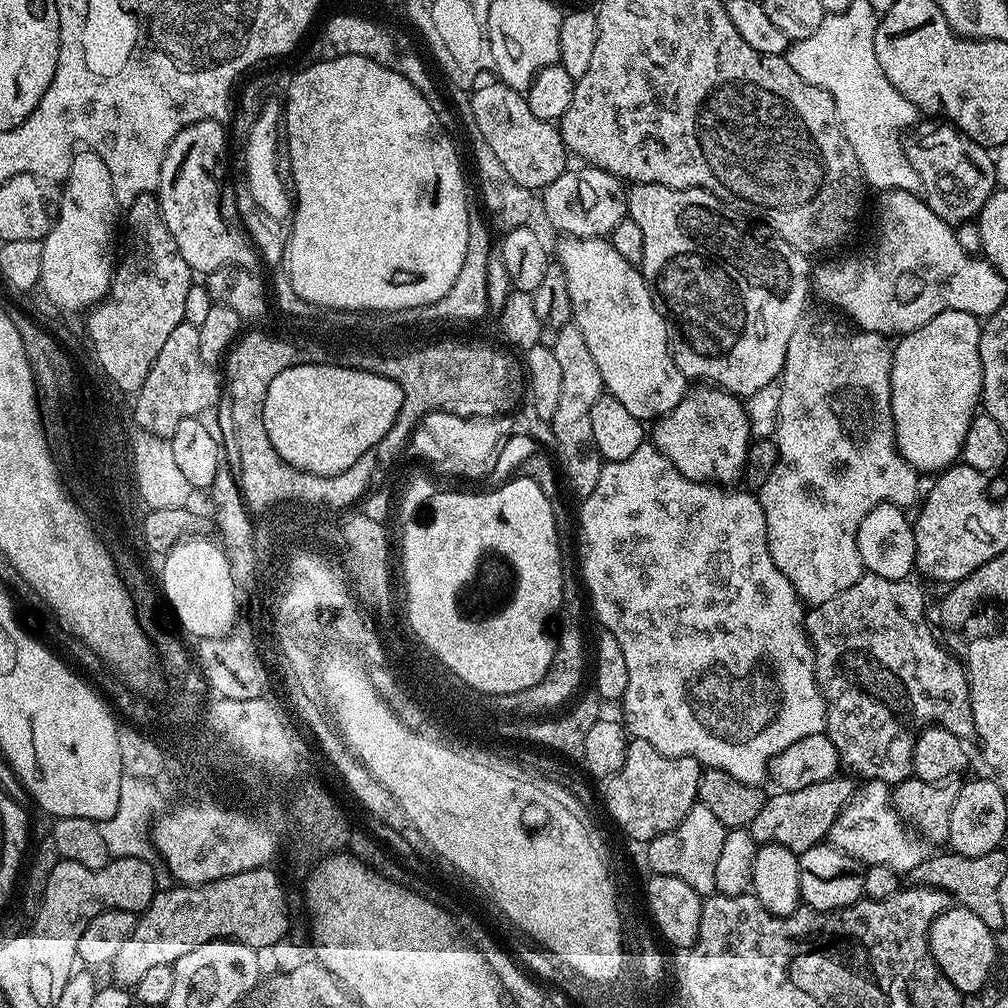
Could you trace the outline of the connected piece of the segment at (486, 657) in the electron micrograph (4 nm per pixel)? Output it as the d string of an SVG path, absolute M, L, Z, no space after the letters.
M525 478L517 479L501 488L493 487L481 496L436 496L436 500L432 500L432 505L419 518L407 521L409 524L404 528L404 545L400 548L400 560L404 563L402 582L406 591L412 592L412 625L420 631L420 643L474 691L490 695L514 694L526 690L540 681L546 670L550 670L550 662L556 653L556 641L553 633L548 633L548 623L566 593L559 554L559 531L555 526L556 512L537 483Z

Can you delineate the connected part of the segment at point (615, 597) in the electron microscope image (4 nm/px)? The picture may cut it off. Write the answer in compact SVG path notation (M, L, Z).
M651 442L640 444L638 450L634 450L634 454L630 454L630 458L607 461L602 474L598 474L598 486L594 486L592 493L579 501L580 526L578 522L578 532L580 528L580 538L578 534L578 572L581 577L584 575L584 584L588 587L588 596L592 599L592 608L596 611L597 618L600 619L601 625L599 627L603 631L614 634L614 638L618 638L618 646L622 646L622 655L626 658L627 681L626 694L622 701L622 707L624 707L622 720L626 725L627 731L635 739L650 742L650 746L654 746L654 750L658 750L662 754L666 754L667 756L689 756L698 761L704 768L726 770L726 774L734 774L734 778L738 778L738 782L760 786L765 783L763 780L767 781L769 779L770 765L773 758L778 754L782 754L782 750L786 750L786 746L794 746L794 742L798 742L802 738L810 738L810 734L818 734L825 731L828 723L828 702L824 699L820 684L816 681L816 656L812 652L812 644L808 641L808 631L804 629L806 605L794 590L790 578L786 578L786 574L782 574L782 570L778 570L778 566L774 566L774 558L770 558L770 546L766 538L766 514L762 510L759 499L751 491L743 490L744 492L735 492L736 490L732 486L721 486L703 480L686 478L676 469L674 462L670 462L670 458L666 454L659 452L655 444Z

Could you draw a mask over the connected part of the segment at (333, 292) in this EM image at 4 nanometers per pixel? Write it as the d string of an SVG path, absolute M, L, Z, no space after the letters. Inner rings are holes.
M343 56L333 60L317 59L317 64L312 64L309 68L304 68L288 84L288 101L283 101L282 132L288 135L288 160L292 163L292 184L296 187L294 193L294 215L292 225L288 232L287 260L288 269L292 272L294 286L300 288L303 296L308 296L308 300L317 300L319 304L344 304L344 308L404 308L404 304L424 304L424 300L431 304L439 302L454 286L454 278L458 278L458 270L462 270L462 262L466 258L466 238L468 237L468 192L464 189L464 172L460 169L460 156L456 153L456 148L452 145L452 140L448 137L448 132L443 128L441 117L437 116L436 109L426 102L424 95L405 76L374 62L370 58L361 56Z

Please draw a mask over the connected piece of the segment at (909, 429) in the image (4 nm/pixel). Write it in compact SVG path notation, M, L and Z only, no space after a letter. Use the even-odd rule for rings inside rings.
M945 310L944 312L939 312L934 318L930 318L930 322L926 322L926 326L922 326L913 332L906 332L895 341L892 350L891 390L892 421L896 431L896 449L902 454L902 458L906 458L906 462L910 462L910 466L916 469L917 473L925 474L924 472L932 472L931 474L939 474L945 468L951 468L953 464L960 460L960 451L966 442L966 430L970 430L970 422L973 416L977 415L978 405L981 403L984 391L984 371L980 361L981 327L981 321L968 312Z

